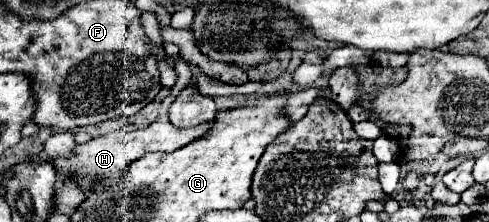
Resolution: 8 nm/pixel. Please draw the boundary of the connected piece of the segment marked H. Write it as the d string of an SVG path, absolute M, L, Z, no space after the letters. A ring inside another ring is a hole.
M179 59L174 69L178 74L178 79L170 90L170 94L159 104L159 116L153 124L149 124L147 128L137 130L137 132L117 130L117 132L111 132L111 134L93 138L91 142L87 142L83 146L77 146L75 148L75 154L71 158L67 158L67 160L51 160L55 164L55 168L61 170L61 172L67 172L67 174L77 176L79 182L81 182L81 186L83 186L83 190L87 190L87 192L99 192L99 190L109 188L117 178L121 178L121 174L127 170L127 166L131 162L143 158L145 154L151 154L151 152L167 152L167 154L171 154L177 148L187 146L189 142L205 136L211 130L213 120L211 122L203 122L203 124L193 126L193 128L177 128L177 126L173 126L169 122L168 111L172 101L190 83L192 78L189 65L184 60ZM83 176L87 176L87 178L83 178Z

